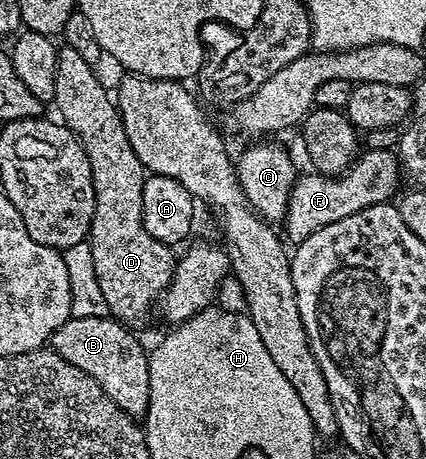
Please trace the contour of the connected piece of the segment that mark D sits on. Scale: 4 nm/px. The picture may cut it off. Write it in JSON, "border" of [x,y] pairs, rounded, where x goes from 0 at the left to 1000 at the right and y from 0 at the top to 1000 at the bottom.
{"border":[[[148,98],[136,111],[131,131],[131,200],[122,224],[124,237],[136,237],[134,255],[183,294],[188,314],[207,340],[207,357],[216,366],[216,401],[221,403],[221,468],[211,490],[207,525],[216,545],[223,577],[225,610],[244,636],[256,682],[289,706],[324,702],[352,673],[364,673],[366,660],[399,625],[408,599],[413,553],[401,538],[376,523],[347,514],[333,492],[333,429],[338,401],[347,386],[343,364],[329,357],[319,331],[310,331],[310,314],[300,314],[300,288],[291,288],[286,255],[277,242],[270,216],[249,198],[244,181],[230,172],[223,146],[178,105]]]}

